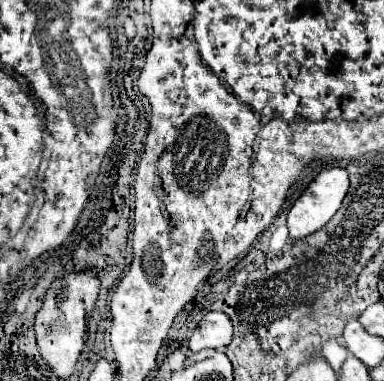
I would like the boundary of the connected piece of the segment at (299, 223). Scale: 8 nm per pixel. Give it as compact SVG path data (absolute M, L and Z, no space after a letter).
M335 167L335 169L321 171L289 209L289 217L287 217L289 219L289 237L303 239L303 237L319 231L341 209L341 203L343 203L347 191L349 191L349 173L345 169Z

